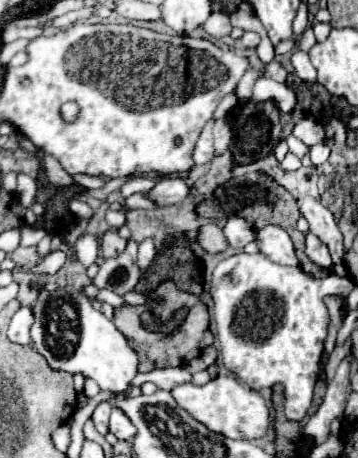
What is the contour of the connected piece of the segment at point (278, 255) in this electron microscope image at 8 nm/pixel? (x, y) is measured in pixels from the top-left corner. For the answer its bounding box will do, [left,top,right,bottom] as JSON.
[256,225,302,271]

